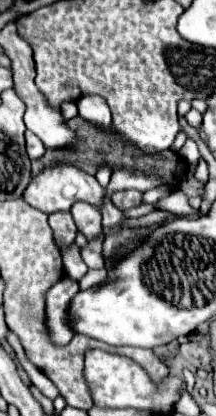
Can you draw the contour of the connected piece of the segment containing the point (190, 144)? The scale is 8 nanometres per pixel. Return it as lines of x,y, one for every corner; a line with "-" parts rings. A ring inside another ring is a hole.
188,138
186,144
180,149
179,155
187,164
197,164
200,159
200,152
196,142
192,138

